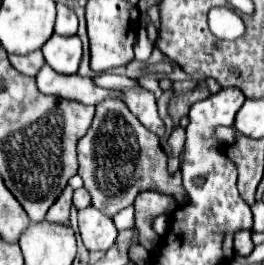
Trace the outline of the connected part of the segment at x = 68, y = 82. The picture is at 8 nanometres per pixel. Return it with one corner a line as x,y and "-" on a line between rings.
48,63
38,71
36,83
42,93
46,95
58,95
64,99
72,99
84,105
98,105
104,99
122,99
122,93
118,89
104,89
94,83
90,77
74,75
62,75
48,67

